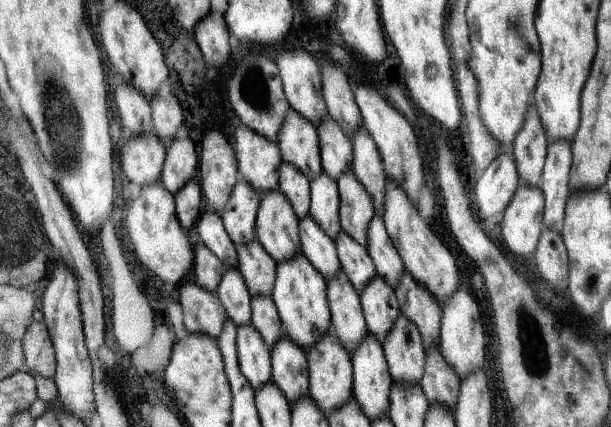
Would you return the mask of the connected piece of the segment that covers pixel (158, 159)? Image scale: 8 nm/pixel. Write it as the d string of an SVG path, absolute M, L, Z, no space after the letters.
M125 133L121 163L131 184L139 183L144 188L160 183L166 148L167 144L162 143L155 133L138 138Z

